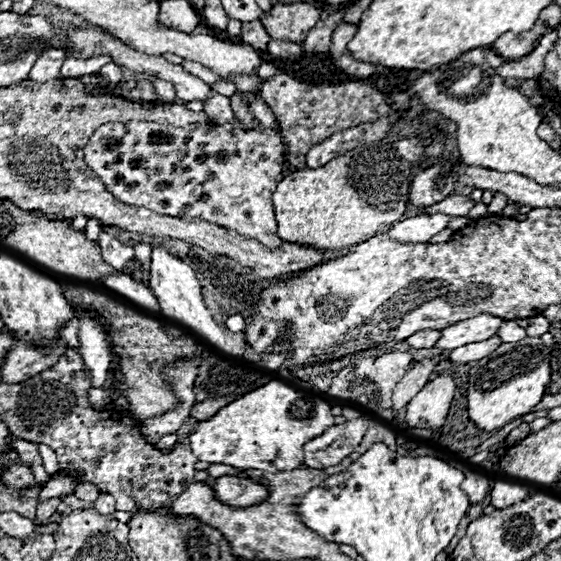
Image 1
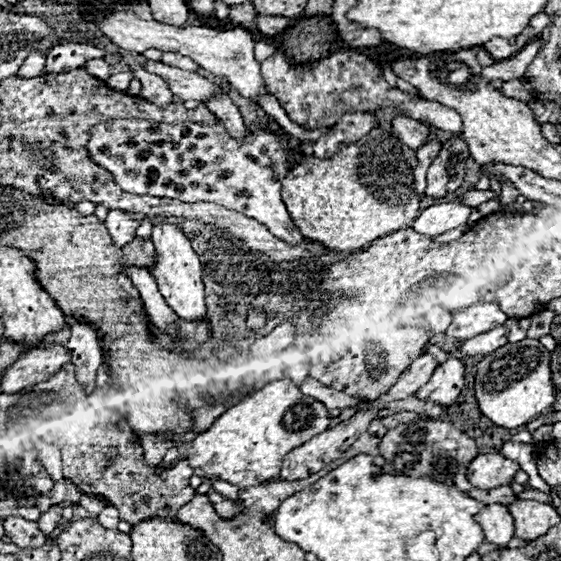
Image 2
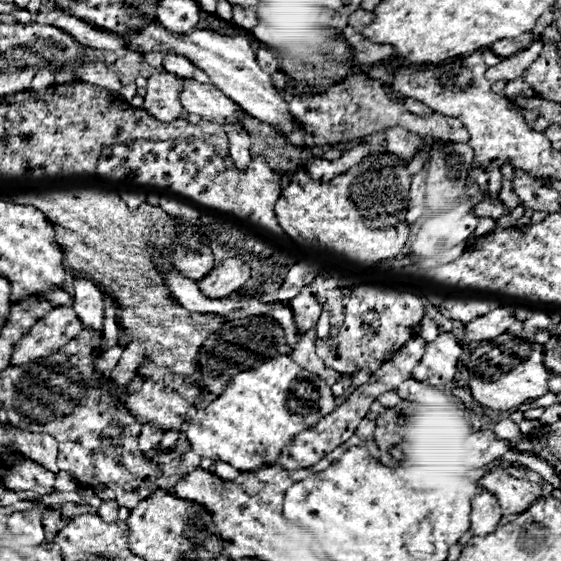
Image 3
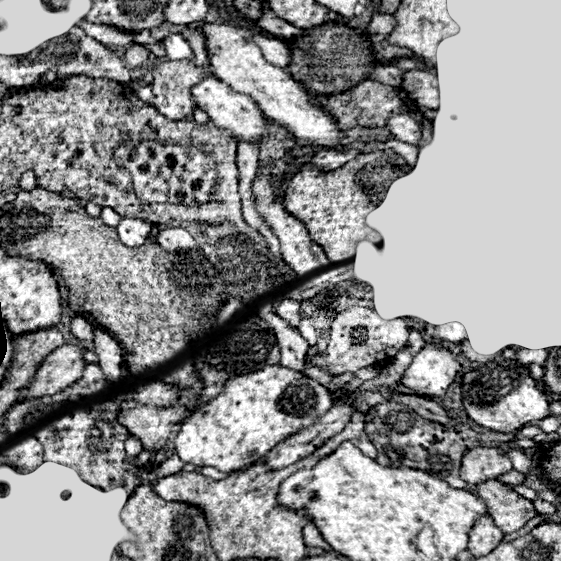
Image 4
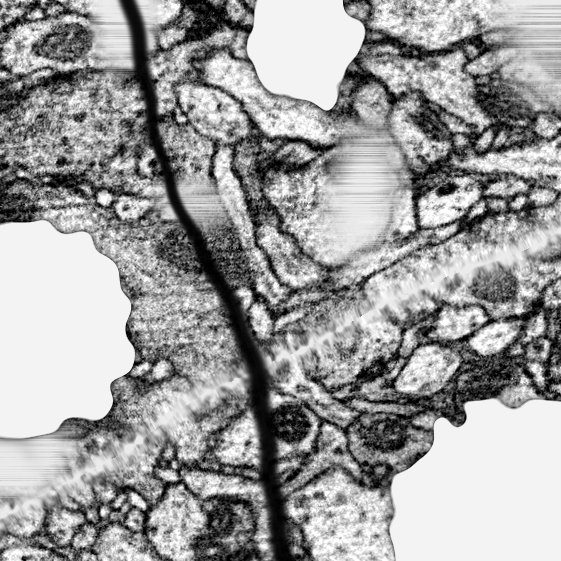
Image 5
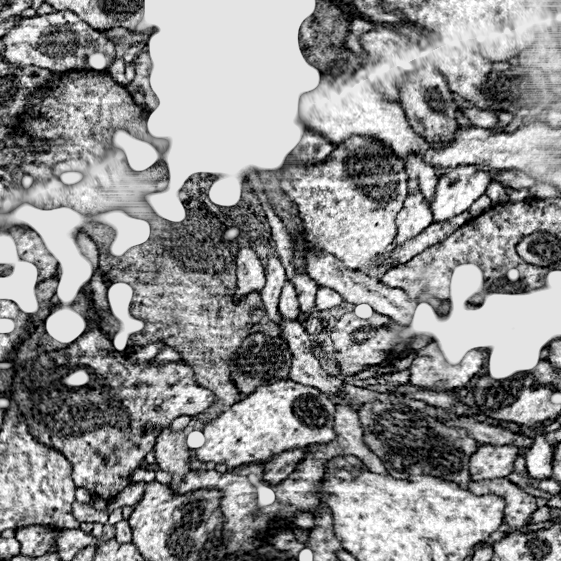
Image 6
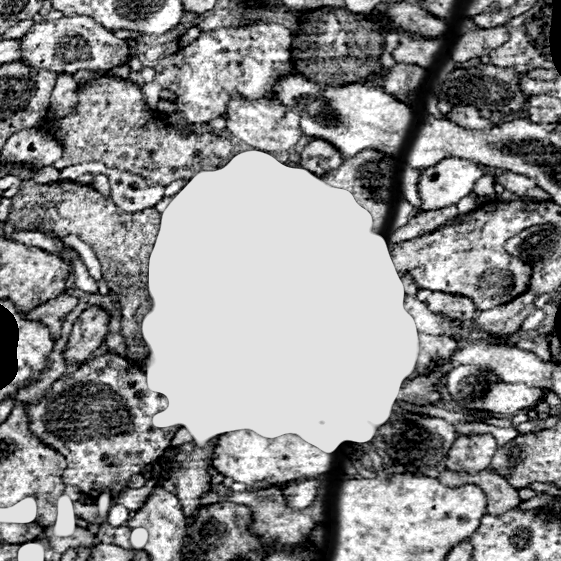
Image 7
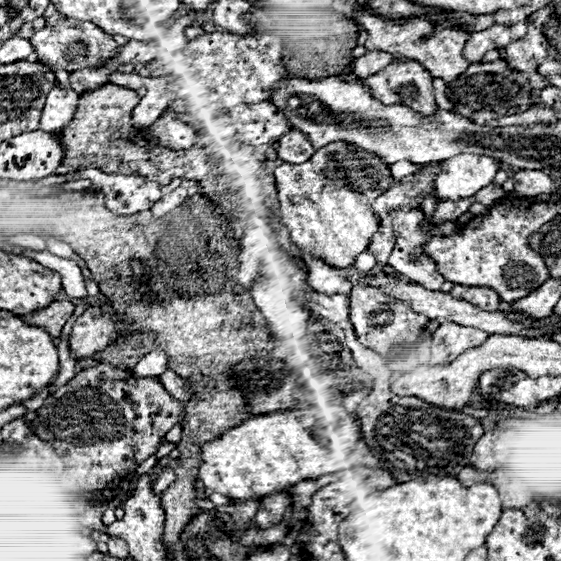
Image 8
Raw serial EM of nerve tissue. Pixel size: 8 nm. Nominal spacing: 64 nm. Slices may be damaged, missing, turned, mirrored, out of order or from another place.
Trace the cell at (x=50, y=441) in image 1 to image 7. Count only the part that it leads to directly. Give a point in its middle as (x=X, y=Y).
(x=110, y=420)

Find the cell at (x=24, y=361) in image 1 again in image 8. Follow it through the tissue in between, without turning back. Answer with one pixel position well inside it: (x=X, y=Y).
(x=95, y=331)

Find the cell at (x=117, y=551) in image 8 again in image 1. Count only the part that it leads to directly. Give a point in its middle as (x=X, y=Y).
(x=104, y=504)

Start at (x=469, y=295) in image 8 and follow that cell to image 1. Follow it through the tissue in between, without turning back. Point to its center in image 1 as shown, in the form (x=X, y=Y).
(x=480, y=328)

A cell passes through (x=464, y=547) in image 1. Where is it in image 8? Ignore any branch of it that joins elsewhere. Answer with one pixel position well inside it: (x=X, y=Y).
(x=546, y=547)

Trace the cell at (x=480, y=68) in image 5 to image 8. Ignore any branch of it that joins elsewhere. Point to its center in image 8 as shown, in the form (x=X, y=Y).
(x=497, y=38)

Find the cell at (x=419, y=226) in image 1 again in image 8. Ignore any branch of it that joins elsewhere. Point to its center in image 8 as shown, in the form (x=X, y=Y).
(x=461, y=177)

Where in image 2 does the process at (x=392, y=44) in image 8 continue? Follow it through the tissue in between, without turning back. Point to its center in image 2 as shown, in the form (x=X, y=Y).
(x=501, y=129)

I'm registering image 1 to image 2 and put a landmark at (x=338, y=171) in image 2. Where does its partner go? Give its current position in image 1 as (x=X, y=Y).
(x=325, y=180)

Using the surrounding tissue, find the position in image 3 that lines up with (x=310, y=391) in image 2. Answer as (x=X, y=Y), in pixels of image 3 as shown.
(x=309, y=366)

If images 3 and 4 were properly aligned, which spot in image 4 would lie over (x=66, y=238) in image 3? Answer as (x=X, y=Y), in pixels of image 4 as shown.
(x=64, y=288)

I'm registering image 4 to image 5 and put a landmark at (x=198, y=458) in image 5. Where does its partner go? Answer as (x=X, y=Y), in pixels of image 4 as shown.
(x=162, y=454)

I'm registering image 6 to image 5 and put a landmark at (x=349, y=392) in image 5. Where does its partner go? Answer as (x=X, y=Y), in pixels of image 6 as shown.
(x=360, y=383)

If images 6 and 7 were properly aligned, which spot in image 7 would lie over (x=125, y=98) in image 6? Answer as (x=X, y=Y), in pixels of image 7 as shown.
(x=143, y=101)

